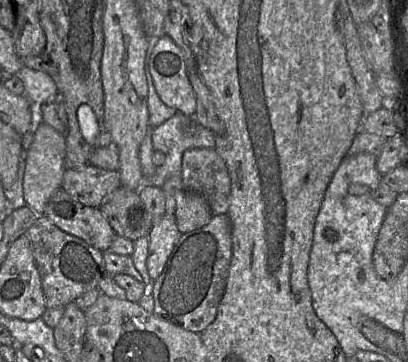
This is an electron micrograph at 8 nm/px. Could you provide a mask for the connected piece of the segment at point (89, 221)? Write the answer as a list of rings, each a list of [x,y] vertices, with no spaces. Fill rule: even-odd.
[[[62,188],[50,197],[44,215],[62,231],[102,252],[109,251],[116,235],[99,208],[80,203]]]

